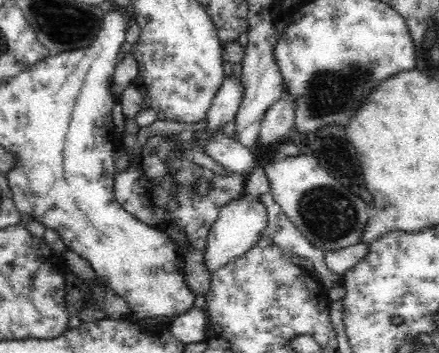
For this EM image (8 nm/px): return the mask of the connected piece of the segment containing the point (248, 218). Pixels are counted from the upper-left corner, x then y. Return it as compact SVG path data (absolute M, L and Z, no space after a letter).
M246 193L236 196L232 201L220 207L219 215L208 233L208 242L204 248L204 263L212 273L228 262L242 258L254 245L258 245L268 222L268 211L261 199L255 197L252 202L246 201Z

